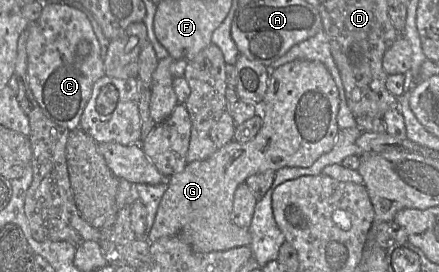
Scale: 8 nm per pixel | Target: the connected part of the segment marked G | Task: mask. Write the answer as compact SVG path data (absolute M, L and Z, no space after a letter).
M295 59L271 71L265 96L259 105L262 126L257 135L246 143L233 140L217 148L209 158L189 162L182 172L168 177L168 187L158 206L154 224L147 233L147 240L153 242L163 236L181 234L197 253L250 246L249 229L237 226L231 218L237 187L246 182L249 176L268 170L276 172L283 167L307 168L320 156L329 152L339 131L337 125L339 102L337 86L325 65L319 61Z

